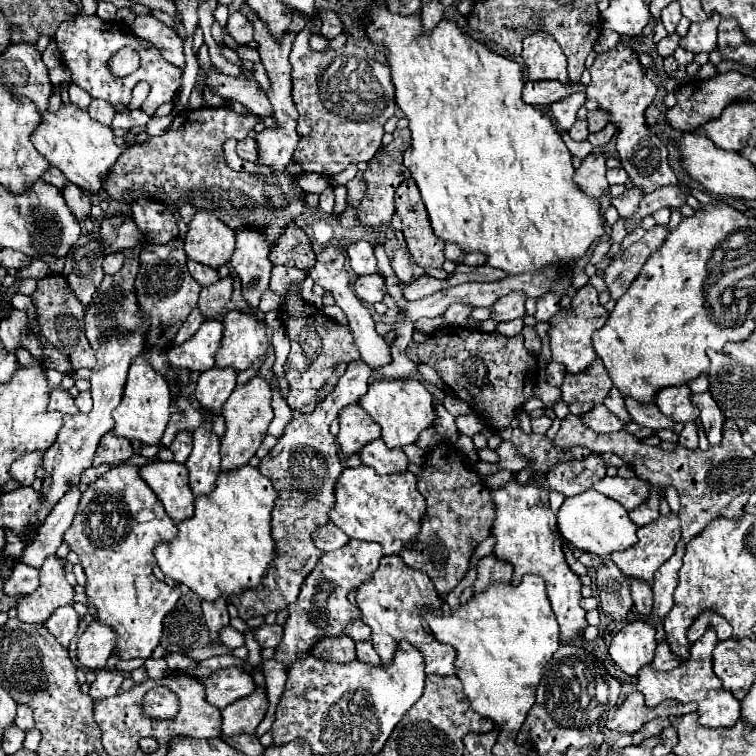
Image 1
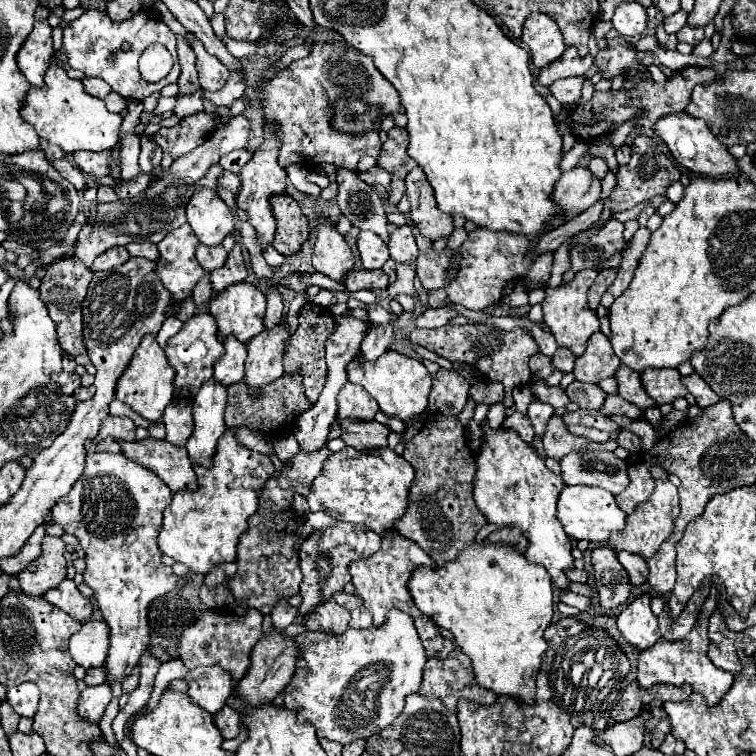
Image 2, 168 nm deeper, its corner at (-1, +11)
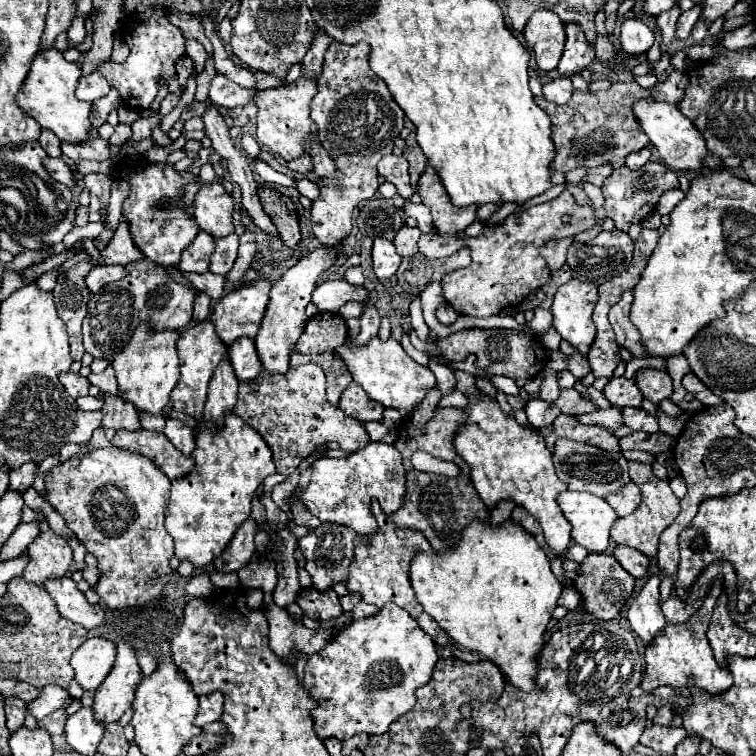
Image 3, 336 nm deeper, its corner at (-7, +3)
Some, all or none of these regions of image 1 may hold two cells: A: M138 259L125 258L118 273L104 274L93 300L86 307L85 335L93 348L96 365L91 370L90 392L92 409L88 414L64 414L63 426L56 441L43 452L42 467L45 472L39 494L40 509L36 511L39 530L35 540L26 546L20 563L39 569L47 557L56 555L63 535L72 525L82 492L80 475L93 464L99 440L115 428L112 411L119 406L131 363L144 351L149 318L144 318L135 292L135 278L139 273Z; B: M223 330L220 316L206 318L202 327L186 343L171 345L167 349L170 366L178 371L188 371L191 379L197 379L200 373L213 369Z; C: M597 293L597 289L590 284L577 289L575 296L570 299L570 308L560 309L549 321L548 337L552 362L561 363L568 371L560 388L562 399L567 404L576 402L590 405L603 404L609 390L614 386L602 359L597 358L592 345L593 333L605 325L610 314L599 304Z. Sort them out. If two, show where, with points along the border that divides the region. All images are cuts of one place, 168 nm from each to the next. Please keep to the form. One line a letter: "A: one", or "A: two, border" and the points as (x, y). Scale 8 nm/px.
A: two, border (80, 486), (73, 485), (39, 524)
B: one
C: two, border (596, 358), (583, 370), (568, 374)

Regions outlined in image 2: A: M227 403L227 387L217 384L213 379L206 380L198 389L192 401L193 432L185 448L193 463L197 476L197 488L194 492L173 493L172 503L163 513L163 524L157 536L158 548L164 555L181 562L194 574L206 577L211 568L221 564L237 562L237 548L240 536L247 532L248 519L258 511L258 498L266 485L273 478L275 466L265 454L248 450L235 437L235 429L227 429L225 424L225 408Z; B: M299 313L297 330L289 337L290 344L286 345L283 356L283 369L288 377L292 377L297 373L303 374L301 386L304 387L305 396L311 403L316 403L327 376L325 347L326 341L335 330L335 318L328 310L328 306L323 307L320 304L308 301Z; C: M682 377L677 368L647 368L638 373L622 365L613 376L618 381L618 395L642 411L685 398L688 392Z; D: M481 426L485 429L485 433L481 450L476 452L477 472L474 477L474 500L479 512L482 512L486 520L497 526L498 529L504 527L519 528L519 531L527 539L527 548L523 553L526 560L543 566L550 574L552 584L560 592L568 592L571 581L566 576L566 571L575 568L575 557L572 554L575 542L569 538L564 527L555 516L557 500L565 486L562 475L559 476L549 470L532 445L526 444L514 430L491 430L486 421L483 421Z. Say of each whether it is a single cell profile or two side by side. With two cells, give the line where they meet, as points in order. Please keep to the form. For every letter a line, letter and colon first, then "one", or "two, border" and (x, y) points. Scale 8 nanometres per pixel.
A: two, border (226, 428), (217, 441), (211, 465), (205, 467), (193, 464)
B: one
C: two, border (641, 373), (641, 386), (657, 404)
D: one

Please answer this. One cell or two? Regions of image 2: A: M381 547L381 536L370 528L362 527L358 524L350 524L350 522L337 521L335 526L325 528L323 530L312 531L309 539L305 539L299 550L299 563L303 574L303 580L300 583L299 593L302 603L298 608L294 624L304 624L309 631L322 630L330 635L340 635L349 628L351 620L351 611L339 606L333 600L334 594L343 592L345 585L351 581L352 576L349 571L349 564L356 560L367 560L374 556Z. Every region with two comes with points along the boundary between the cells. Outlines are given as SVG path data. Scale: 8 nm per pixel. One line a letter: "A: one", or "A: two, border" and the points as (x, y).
A: two, border (332, 599), (324, 600), (306, 618), (304, 623)

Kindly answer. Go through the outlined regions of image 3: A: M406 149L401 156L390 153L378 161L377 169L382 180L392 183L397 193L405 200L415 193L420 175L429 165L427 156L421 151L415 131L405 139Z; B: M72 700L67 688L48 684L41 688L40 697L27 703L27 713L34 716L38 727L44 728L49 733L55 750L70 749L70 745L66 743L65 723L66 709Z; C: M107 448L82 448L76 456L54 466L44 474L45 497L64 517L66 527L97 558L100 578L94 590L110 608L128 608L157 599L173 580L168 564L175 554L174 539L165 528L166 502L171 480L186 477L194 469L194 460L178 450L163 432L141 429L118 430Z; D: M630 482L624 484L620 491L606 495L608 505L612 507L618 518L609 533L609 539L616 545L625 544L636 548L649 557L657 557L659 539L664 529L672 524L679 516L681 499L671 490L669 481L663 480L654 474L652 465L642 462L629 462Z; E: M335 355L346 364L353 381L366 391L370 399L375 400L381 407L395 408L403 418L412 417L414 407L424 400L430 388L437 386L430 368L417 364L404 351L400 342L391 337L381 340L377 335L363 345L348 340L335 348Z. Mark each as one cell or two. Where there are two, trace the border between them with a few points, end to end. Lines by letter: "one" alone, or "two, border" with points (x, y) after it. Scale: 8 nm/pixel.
A: two, border (404, 153), (403, 155), (408, 163), (410, 184), (415, 190)
B: two, border (65, 709), (56, 709), (38, 722)
C: two, border (111, 445), (145, 455), (163, 471), (170, 481)
D: two, border (631, 481), (638, 488), (640, 495), (638, 505), (633, 511), (618, 517)
E: one

